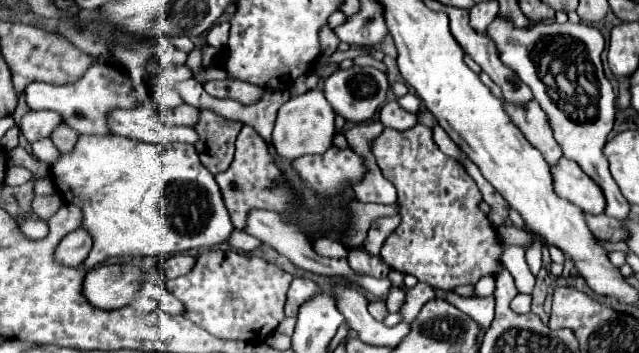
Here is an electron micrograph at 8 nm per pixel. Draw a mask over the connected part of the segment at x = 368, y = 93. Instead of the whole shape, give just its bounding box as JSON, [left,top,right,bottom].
[323,66,389,122]

